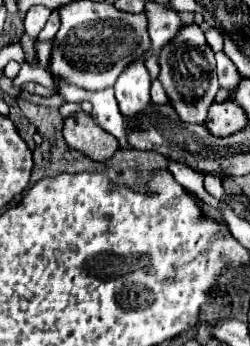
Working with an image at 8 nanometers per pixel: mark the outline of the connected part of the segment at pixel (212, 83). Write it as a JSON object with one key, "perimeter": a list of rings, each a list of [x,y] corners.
{"perimeter":[[[198,25],[184,27],[162,51],[160,51],[160,83],[170,97],[172,107],[184,123],[204,123],[206,111],[218,91],[214,51],[208,47],[206,37]]]}

